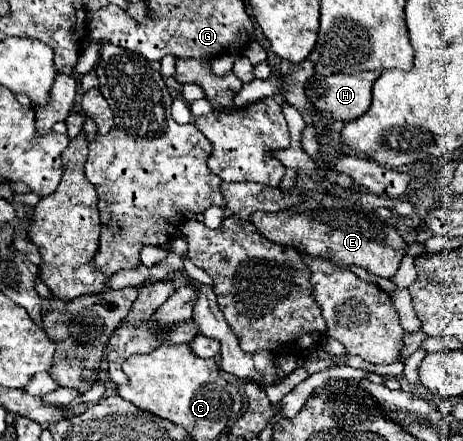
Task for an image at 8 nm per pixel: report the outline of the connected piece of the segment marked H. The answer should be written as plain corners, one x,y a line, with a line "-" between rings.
366,71
366,73
352,73
352,75
336,73
330,77
312,75
306,83
306,97
310,99
316,111
330,113
332,119
354,121
368,111
370,101
372,101
372,85
376,77
380,77
380,71

